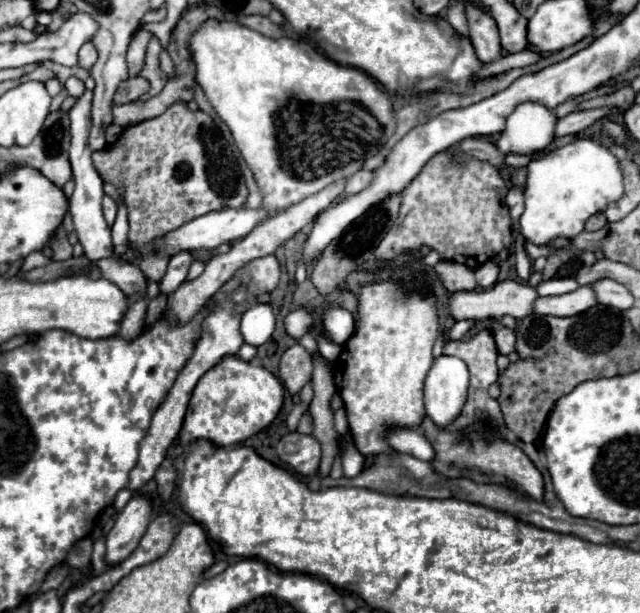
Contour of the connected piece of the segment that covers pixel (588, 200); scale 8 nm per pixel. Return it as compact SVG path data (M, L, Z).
M591 138L573 140L567 146L529 162L525 212L521 216L521 234L533 244L547 244L551 238L573 238L589 216L605 210L609 202L623 196L623 174L617 158Z

